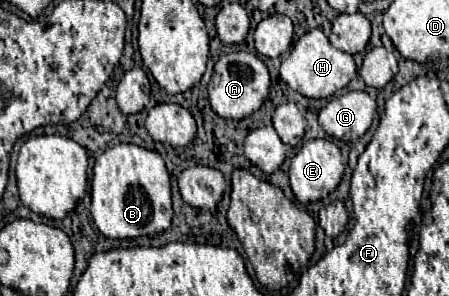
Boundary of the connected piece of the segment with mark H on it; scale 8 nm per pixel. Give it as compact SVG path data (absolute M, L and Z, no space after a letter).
M309 30L305 32L291 48L291 52L281 60L281 78L297 92L301 92L307 98L329 98L337 90L345 88L355 76L357 76L357 66L351 54L345 54L337 50L329 38L319 30Z

